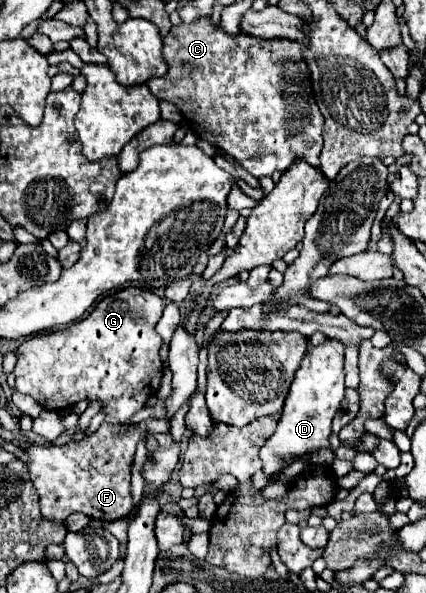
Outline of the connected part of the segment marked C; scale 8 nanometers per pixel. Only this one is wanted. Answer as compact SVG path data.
M201 18L201 20L197 20L197 22L193 22L193 24L189 24L189 26L185 26L185 24L181 24L179 28L171 28L171 32L167 34L167 38L163 40L163 54L165 54L165 60L167 60L167 64L169 64L169 72L163 76L163 78L153 78L153 80L149 80L147 82L147 86L149 86L149 90L151 90L151 94L157 98L157 100L167 100L167 102L171 102L171 104L175 104L181 112L183 112L183 116L185 116L185 120L189 122L189 126L191 126L191 130L199 136L199 138L203 138L203 140L207 140L209 144L213 144L215 148L221 148L221 150L225 150L229 156L233 156L249 174L253 174L253 176L271 176L273 172L285 172L285 170L289 170L293 164L295 164L295 160L305 160L307 164L311 164L311 166L315 166L315 168L319 168L321 170L321 164L319 164L319 152L321 152L321 148L323 148L323 136L321 136L321 130L323 130L323 116L321 116L321 112L319 112L319 108L317 108L317 104L315 104L315 100L313 100L313 90L309 90L309 68L305 66L305 60L303 60L303 52L305 52L305 46L301 46L299 42L295 42L295 40L263 40L263 38L255 38L255 36L249 36L249 34L239 34L239 36L235 36L235 38L231 38L231 36L227 36L221 28L213 28L211 26L211 20L205 20L205 18Z

